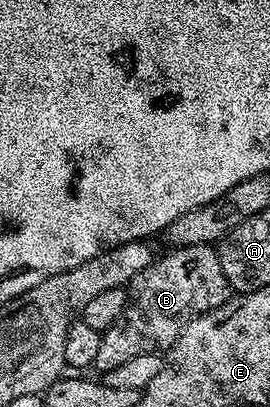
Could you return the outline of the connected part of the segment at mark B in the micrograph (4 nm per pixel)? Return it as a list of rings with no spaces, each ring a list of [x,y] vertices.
[[[215,245],[184,246],[170,250],[167,256],[159,255],[148,270],[140,270],[140,274],[130,280],[120,318],[102,333],[100,354],[96,354],[94,368],[105,374],[142,354],[165,353],[180,338],[190,320],[220,306],[231,295],[228,278],[224,278],[224,270],[220,270]]]

